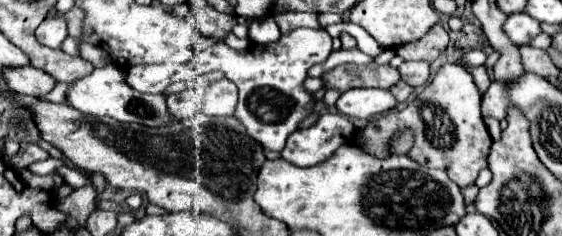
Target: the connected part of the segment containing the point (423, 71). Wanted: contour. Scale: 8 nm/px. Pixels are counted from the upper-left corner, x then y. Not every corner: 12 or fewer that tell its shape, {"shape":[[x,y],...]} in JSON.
{"shape":[[408,60],[398,70],[414,88],[424,86],[430,64]]}

